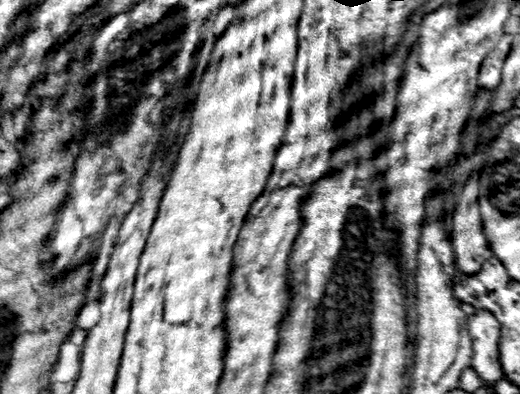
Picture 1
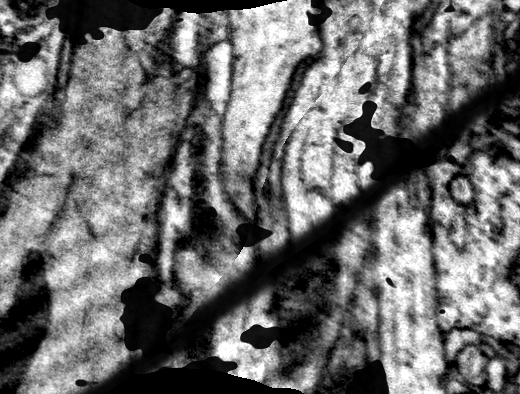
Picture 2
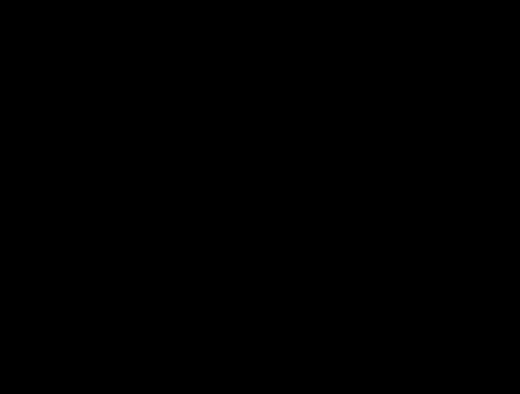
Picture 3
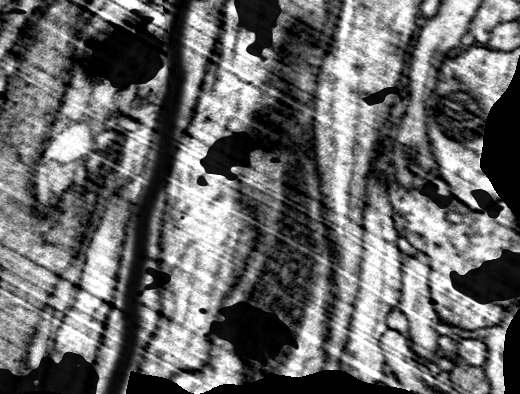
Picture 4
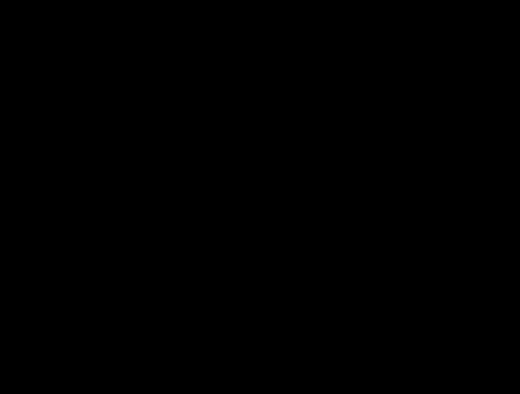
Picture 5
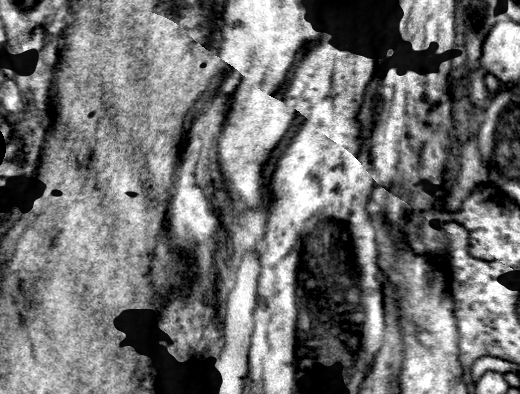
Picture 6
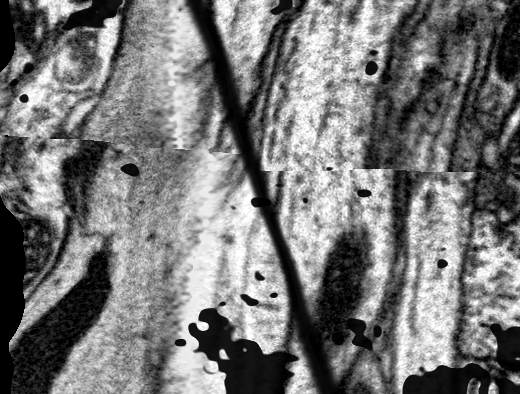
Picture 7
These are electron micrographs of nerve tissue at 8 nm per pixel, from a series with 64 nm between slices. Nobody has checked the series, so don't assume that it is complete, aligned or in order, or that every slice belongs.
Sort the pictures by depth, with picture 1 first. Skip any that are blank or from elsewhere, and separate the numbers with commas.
1, 4, 7, 2, 6

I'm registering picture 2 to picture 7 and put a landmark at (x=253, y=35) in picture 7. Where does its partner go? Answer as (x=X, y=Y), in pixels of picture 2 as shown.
(x=271, y=59)

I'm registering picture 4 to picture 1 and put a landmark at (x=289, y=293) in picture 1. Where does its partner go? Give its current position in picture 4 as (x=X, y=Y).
(x=235, y=238)

